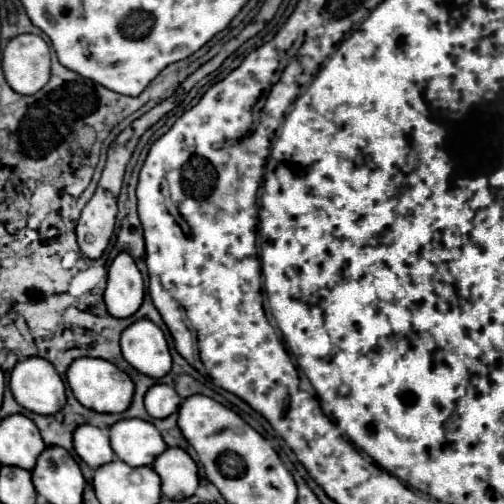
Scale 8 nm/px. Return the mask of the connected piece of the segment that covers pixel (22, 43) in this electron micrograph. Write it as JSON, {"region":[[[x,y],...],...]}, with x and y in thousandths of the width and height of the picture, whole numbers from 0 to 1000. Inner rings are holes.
{"region":[[[63,65],[28,73],[4,109],[4,137],[16,169],[44,188],[79,181],[99,157],[99,93]]]}

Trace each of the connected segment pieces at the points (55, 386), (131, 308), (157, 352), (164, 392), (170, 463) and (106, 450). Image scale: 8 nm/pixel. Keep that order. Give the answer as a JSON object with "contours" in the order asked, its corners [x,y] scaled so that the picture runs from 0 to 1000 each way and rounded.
{"contours":[[[[79,708],[36,716],[20,744],[20,772],[32,796],[75,823],[107,823],[131,804],[131,768],[111,732]]],[[[238,502],[214,534],[214,569],[206,577],[206,597],[222,629],[258,629],[274,617],[286,593],[286,558],[282,546],[254,510]]],[[[298,633],[262,641],[238,673],[246,712],[278,740],[321,752],[341,732],[341,708],[333,696],[329,669],[317,649]]],[[[325,760],[306,764],[302,772],[294,772],[290,792],[286,792],[290,815],[294,815],[294,823],[306,827],[306,831],[329,831],[333,823],[341,823],[341,819],[353,812],[357,796],[361,796],[361,792],[357,792],[353,780],[345,776],[345,768],[325,764]]],[[[329,891],[306,915],[306,935],[321,950],[321,978],[341,994],[381,986],[393,966],[393,927],[365,891]]],[[[163,843],[151,851],[147,891],[179,931],[194,931],[226,911],[214,859],[206,851],[190,851],[187,843]]]]}

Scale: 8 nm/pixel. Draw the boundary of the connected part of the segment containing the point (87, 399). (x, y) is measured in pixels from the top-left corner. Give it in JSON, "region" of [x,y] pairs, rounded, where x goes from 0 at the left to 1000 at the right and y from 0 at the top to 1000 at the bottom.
{"region":[[[167,708],[167,716],[147,716],[135,728],[135,764],[147,788],[175,812],[194,819],[246,819],[266,788],[266,760],[262,752],[230,732],[218,716],[190,716],[183,708]]]}

